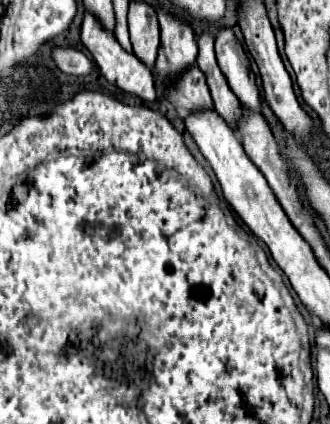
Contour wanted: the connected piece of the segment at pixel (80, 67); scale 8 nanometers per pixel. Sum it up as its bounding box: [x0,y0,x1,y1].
[52,47,94,77]

